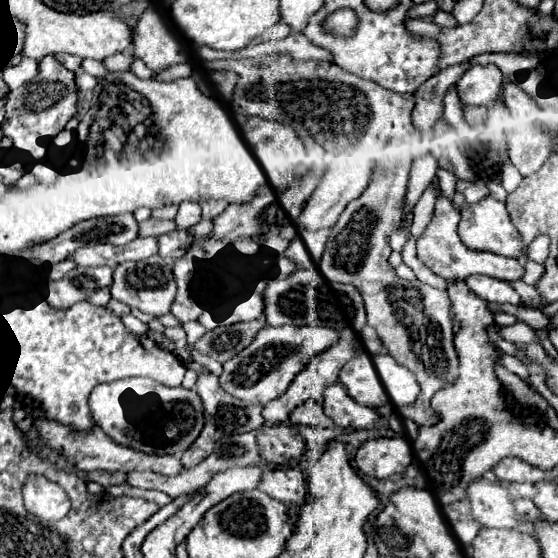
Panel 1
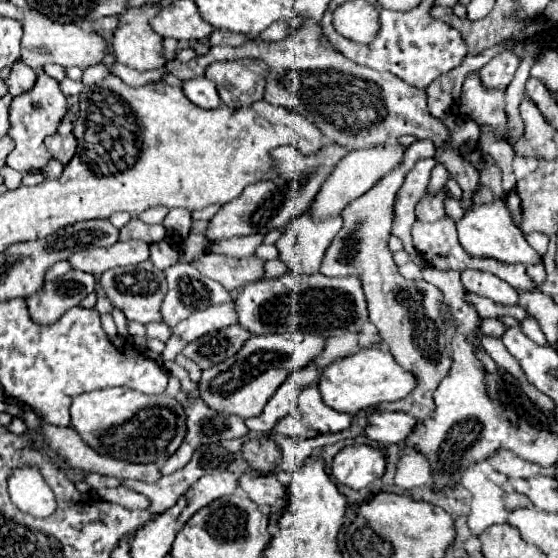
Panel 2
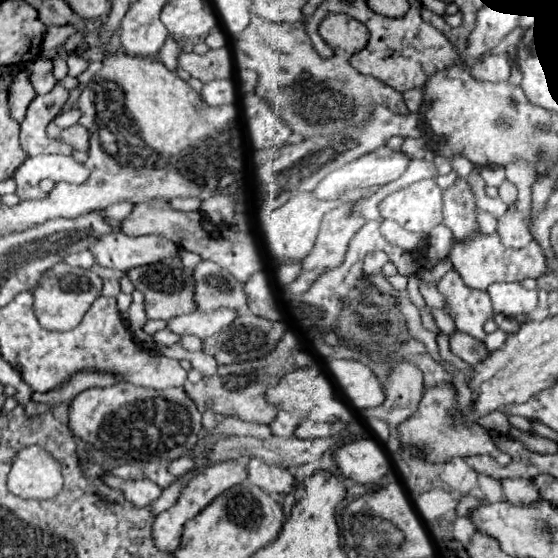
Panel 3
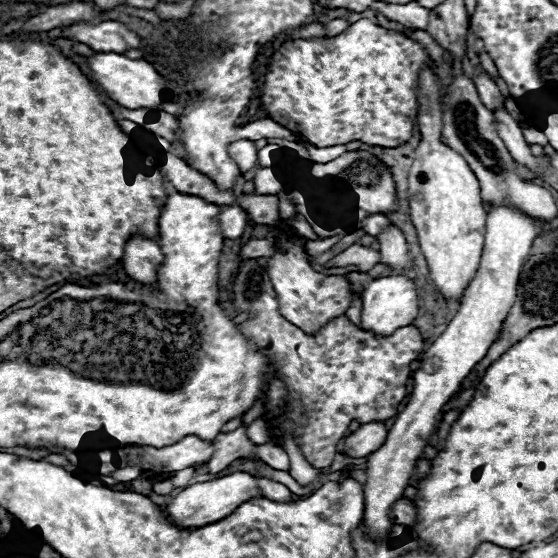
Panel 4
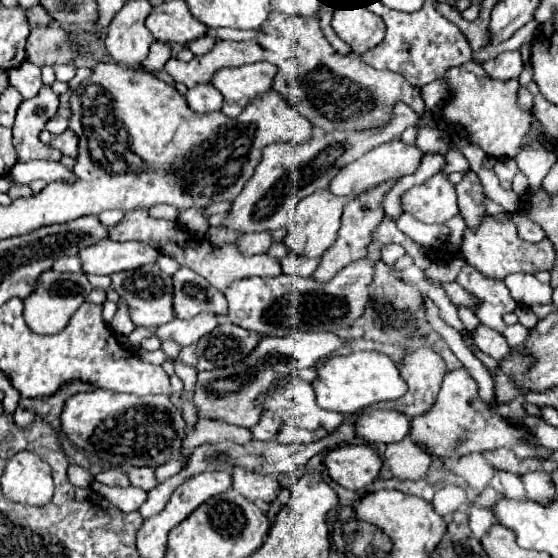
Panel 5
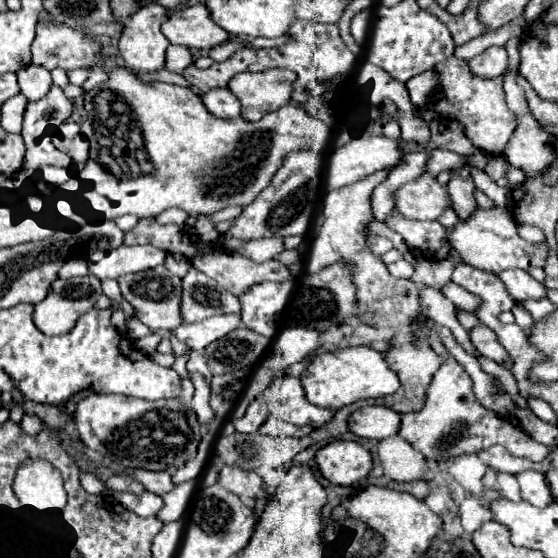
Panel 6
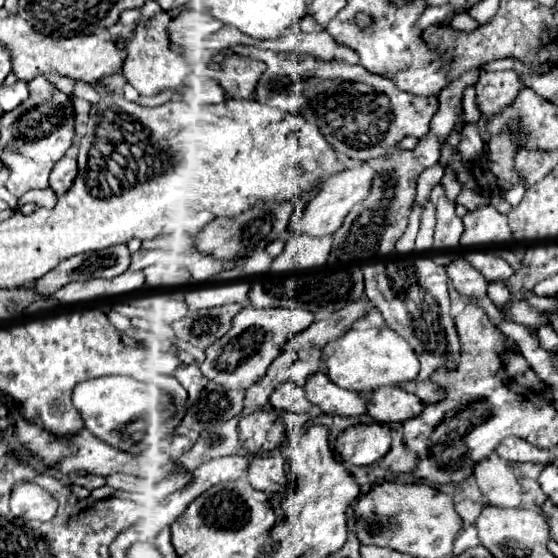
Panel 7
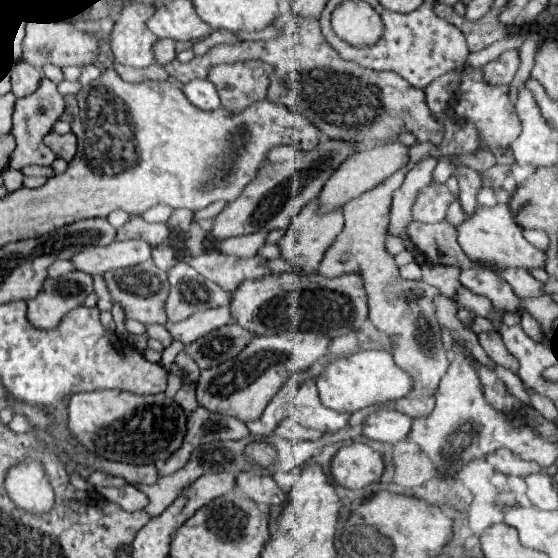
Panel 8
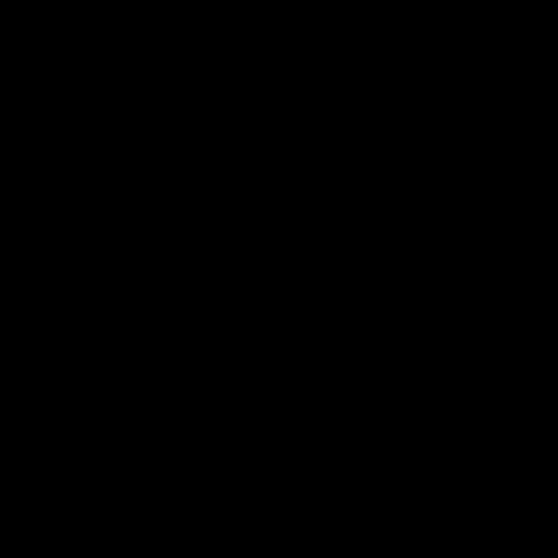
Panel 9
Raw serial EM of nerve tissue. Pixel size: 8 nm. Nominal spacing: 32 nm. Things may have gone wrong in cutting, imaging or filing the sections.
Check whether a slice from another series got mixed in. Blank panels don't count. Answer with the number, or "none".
4

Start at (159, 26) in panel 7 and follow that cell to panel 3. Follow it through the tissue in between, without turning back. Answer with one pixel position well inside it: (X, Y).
(142, 33)

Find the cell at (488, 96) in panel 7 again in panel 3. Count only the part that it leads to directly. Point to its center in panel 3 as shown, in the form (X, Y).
(494, 68)

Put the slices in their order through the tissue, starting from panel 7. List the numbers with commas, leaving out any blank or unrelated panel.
7, 1, 2, 8, 6, 5, 3

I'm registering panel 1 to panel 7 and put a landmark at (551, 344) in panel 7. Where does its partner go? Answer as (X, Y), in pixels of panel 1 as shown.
(556, 363)

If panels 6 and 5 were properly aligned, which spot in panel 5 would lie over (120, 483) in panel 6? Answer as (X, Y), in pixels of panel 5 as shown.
(106, 478)

